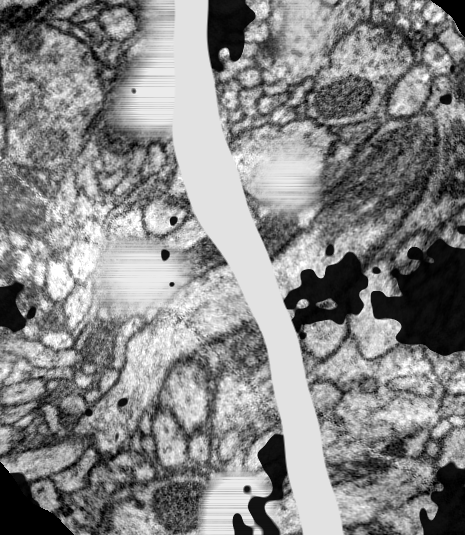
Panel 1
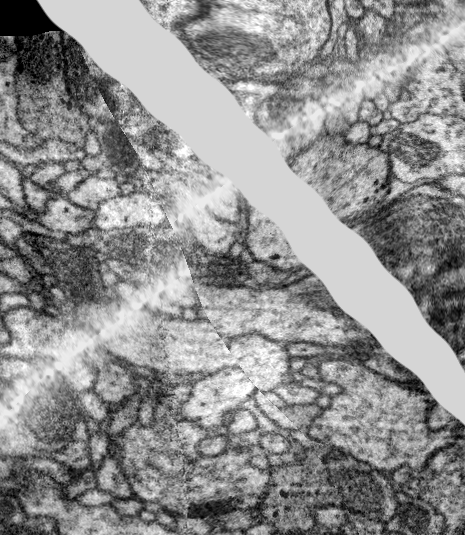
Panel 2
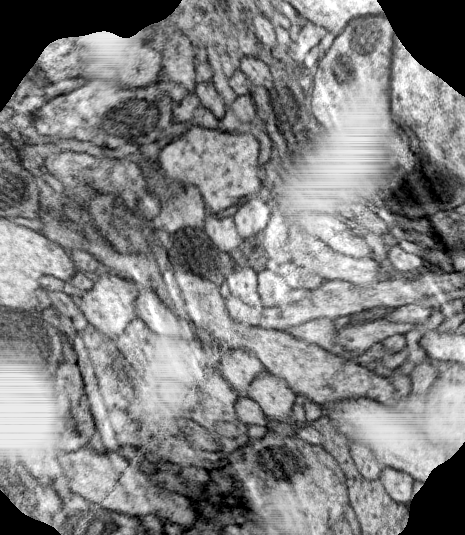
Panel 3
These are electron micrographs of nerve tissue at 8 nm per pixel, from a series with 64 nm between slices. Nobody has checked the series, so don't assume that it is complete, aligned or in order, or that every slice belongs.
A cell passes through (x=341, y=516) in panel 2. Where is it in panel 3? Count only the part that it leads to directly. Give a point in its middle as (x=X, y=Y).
(x=70, y=379)

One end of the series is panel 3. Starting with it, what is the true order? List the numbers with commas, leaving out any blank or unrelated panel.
3, 1, 2

